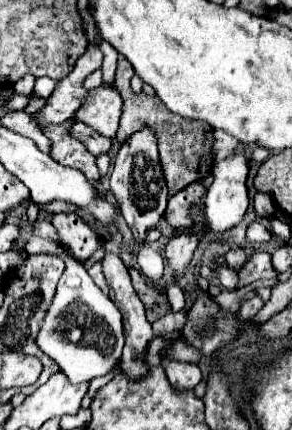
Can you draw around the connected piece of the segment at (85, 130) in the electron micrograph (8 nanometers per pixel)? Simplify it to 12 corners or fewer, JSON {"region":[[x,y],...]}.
{"region":[[81,122],[71,134],[79,138],[93,156],[111,150],[111,138],[97,134]]}

